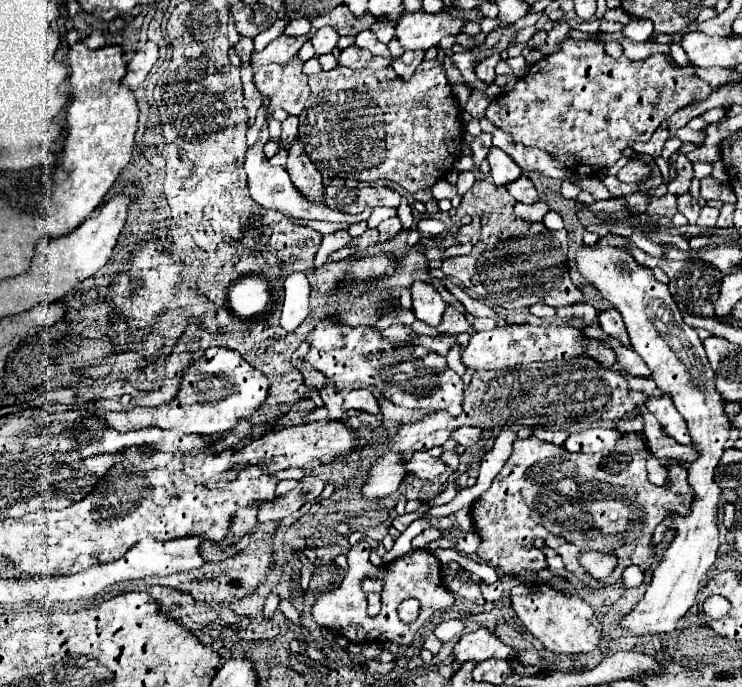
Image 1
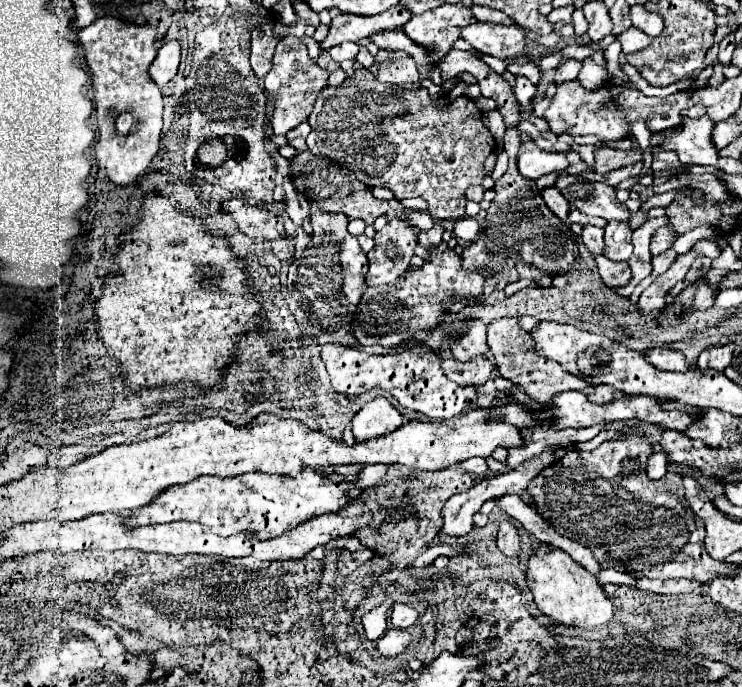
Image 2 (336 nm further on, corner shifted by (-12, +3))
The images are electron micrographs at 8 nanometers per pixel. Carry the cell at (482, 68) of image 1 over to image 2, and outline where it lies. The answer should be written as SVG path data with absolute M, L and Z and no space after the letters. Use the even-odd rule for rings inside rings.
M516 77L516 87L514 87L516 99L522 105L522 111L532 111L532 99L536 95L536 87L526 79L526 77Z

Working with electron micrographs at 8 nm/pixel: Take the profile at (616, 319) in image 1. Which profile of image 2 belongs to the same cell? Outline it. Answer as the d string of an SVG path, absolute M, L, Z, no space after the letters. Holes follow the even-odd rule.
M666 347L648 351L646 361L652 363L660 371L688 371L690 369L690 363L686 361L686 357L680 351L672 351Z

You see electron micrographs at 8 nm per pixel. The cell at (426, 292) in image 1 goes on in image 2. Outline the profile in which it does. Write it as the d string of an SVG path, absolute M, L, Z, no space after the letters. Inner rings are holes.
M482 319L468 321L464 335L450 341L450 349L454 353L454 359L466 363L466 361L472 361L478 355L480 357L490 355L490 349L488 349L488 343L486 343L486 329L488 329L488 323L482 321Z

